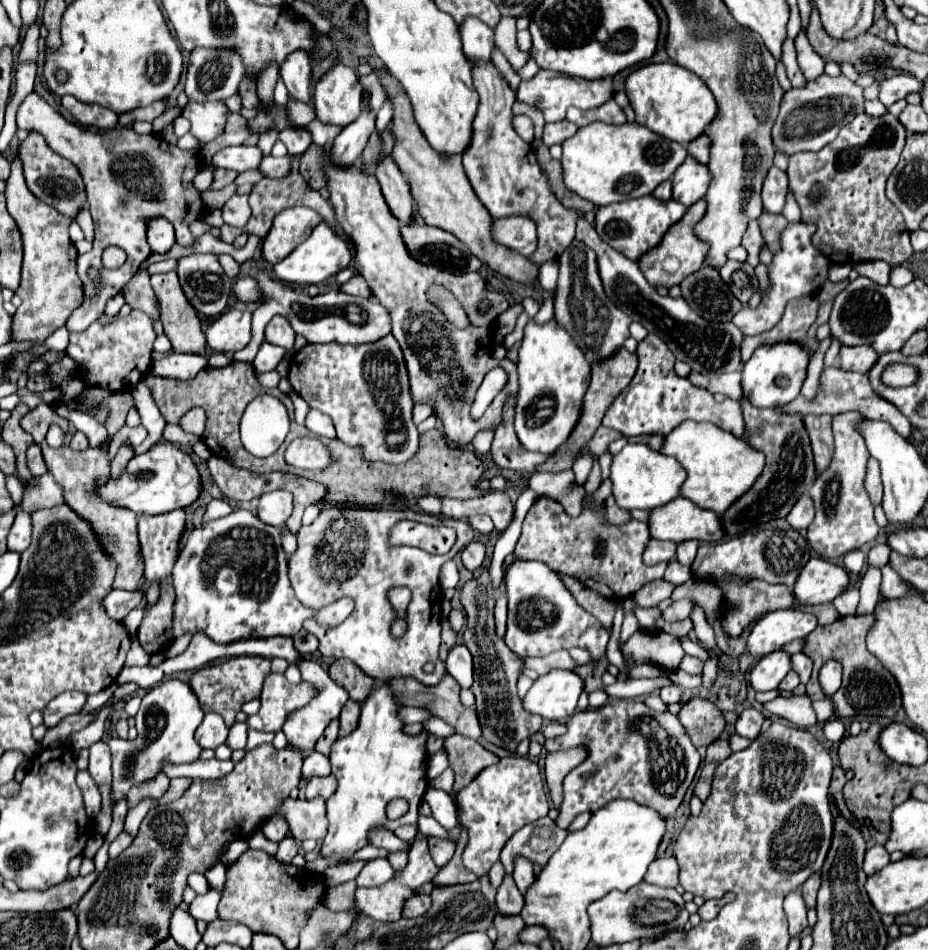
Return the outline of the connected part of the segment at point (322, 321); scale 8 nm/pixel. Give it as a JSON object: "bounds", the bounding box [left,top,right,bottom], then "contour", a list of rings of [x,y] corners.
{"bounds":[233,271,390,363],"contour":[[[258,271],[256,281],[266,289],[266,301],[253,312],[252,339],[242,350],[234,353],[233,361],[252,363],[260,349],[260,343],[264,341],[264,327],[274,315],[282,315],[290,321],[292,329],[298,335],[304,335],[308,343],[340,343],[340,345],[362,345],[362,343],[374,343],[390,333],[390,313],[386,315],[386,309],[376,299],[364,299],[354,297],[344,291],[332,289],[326,293],[320,293],[316,297],[296,293],[294,289],[288,289],[284,285],[278,285],[278,281],[270,281],[268,271]]]}

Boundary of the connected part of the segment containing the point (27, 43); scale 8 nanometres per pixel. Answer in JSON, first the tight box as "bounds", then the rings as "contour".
{"bounds":[20,21,40,61],"contour":[[[34,21],[26,29],[26,35],[22,39],[22,51],[20,51],[20,61],[26,57],[38,59],[38,35],[40,35],[40,23]]]}

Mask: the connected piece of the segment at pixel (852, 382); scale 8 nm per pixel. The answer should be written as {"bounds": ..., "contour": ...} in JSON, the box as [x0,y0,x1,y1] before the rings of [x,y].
{"bounds":[780,367,912,437],"contour":[[[828,367],[822,371],[822,377],[820,377],[820,387],[822,391],[816,395],[814,401],[806,401],[804,397],[798,397],[794,399],[790,405],[782,407],[780,411],[788,411],[788,413],[816,413],[816,415],[822,415],[822,413],[830,413],[830,415],[838,415],[838,413],[846,413],[846,411],[858,411],[862,413],[864,417],[874,417],[878,421],[890,421],[890,425],[894,425],[894,429],[902,435],[902,437],[910,437],[912,433],[912,423],[886,399],[882,399],[880,395],[876,395],[872,391],[872,385],[870,385],[870,379],[868,375],[864,373],[850,373],[850,371],[842,371],[838,367]]]}

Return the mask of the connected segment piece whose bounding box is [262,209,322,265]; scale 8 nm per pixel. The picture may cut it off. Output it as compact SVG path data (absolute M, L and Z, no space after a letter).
M284 209L274 217L270 233L262 241L262 259L270 265L276 265L290 251L294 251L312 229L322 223L318 213L310 213L310 209Z

